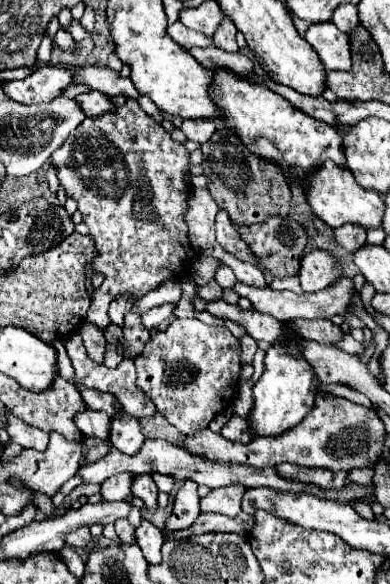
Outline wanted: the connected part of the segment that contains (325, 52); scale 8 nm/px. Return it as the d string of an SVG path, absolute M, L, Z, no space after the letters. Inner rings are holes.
M328 21L322 25L310 25L304 39L318 53L326 73L330 73L334 69L340 69L340 71L352 69L350 37L346 33L342 33L334 23Z

